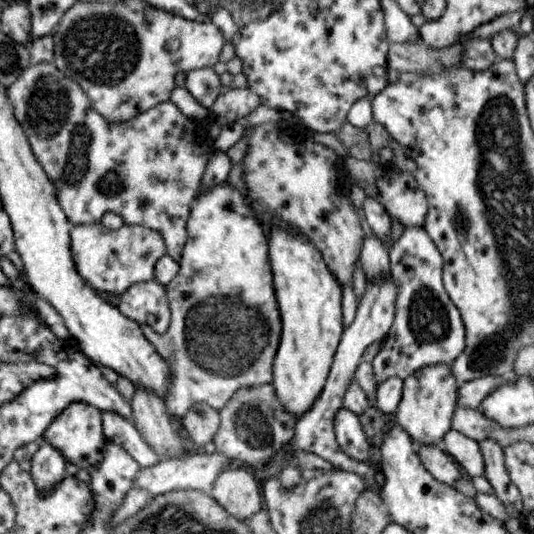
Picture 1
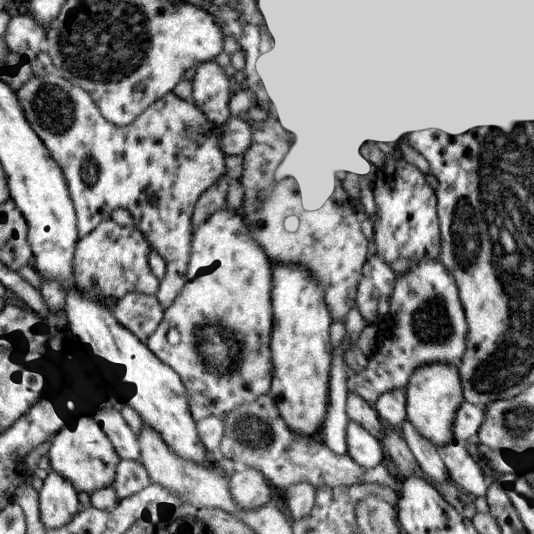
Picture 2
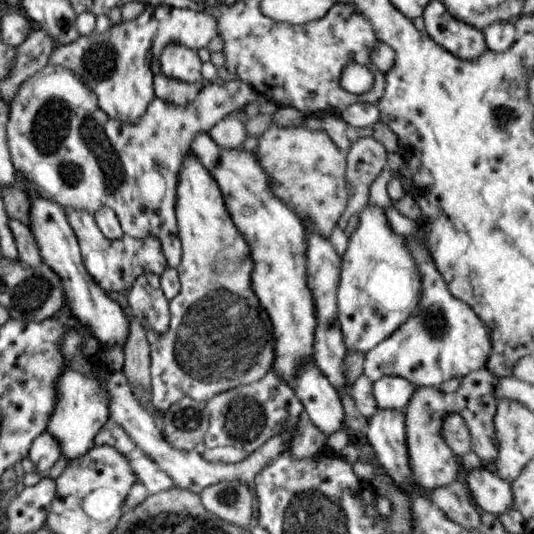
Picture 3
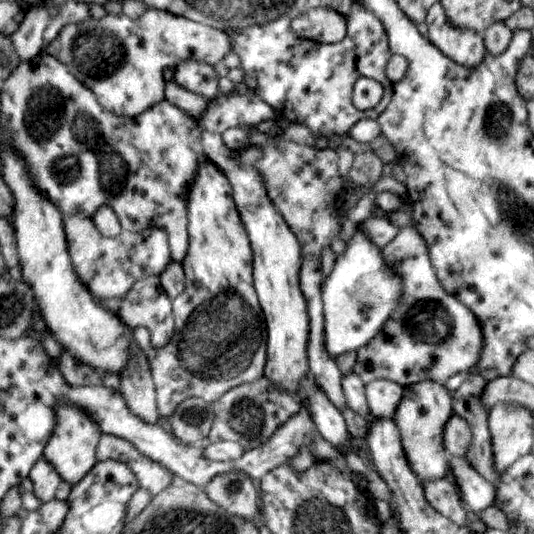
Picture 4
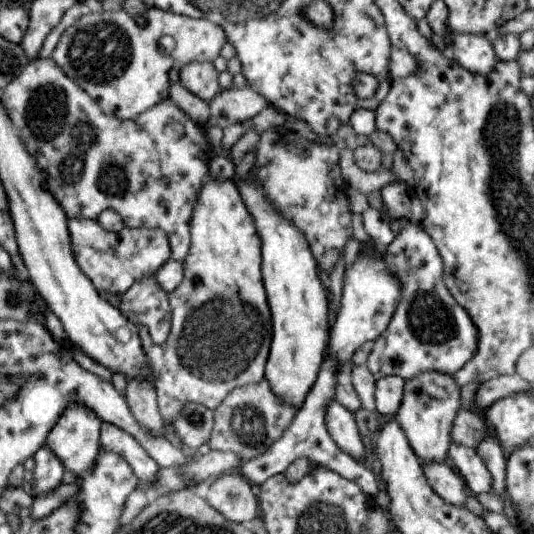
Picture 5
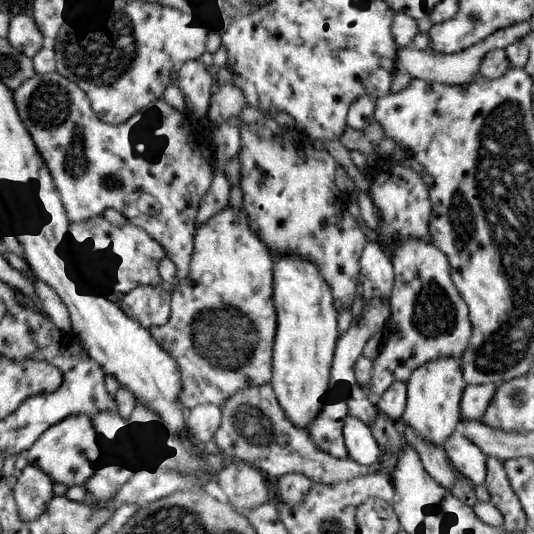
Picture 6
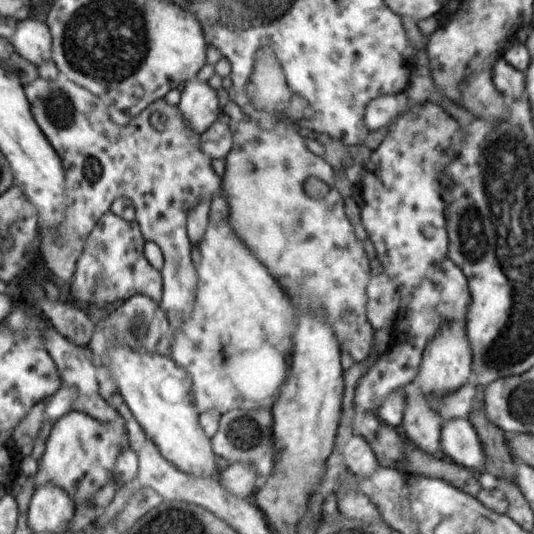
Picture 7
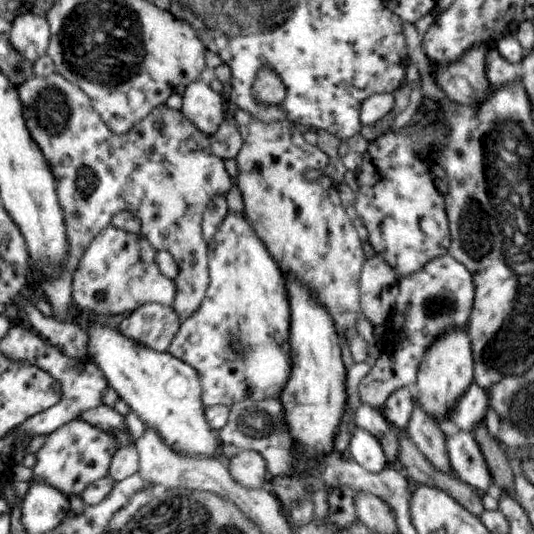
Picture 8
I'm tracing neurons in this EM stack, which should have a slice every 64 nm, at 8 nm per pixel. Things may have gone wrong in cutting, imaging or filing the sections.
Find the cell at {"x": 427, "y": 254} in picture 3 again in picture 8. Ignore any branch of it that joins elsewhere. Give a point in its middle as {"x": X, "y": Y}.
{"x": 439, "y": 298}

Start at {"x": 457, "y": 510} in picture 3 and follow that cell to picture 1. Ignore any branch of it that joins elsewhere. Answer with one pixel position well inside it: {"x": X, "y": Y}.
{"x": 435, "y": 461}

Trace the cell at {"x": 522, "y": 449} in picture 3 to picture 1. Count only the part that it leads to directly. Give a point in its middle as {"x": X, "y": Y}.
{"x": 516, "y": 404}

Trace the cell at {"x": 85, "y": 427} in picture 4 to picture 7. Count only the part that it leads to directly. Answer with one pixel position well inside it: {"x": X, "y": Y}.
{"x": 80, "y": 454}

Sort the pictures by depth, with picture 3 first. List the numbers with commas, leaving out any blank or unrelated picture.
3, 4, 5, 1, 6, 2, 8, 7

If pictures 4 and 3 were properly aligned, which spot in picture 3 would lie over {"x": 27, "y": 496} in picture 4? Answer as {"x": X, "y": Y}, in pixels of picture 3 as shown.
{"x": 25, "y": 472}

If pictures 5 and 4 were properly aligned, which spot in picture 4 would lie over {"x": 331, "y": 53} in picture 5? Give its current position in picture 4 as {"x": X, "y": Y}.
{"x": 339, "y": 65}

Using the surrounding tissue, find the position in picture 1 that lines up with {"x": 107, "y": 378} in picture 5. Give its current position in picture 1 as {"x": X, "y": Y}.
{"x": 108, "y": 372}

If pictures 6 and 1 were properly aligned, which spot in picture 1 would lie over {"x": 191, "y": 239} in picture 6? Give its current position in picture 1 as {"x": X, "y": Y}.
{"x": 187, "y": 229}

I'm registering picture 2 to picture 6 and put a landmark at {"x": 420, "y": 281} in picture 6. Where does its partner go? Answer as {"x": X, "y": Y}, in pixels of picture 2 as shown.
{"x": 419, "y": 289}

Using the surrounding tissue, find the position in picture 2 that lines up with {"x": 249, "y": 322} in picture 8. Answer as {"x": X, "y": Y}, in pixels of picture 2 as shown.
{"x": 232, "y": 323}

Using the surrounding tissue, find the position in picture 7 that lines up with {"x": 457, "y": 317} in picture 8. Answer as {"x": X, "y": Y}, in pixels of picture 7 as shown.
{"x": 455, "y": 323}

